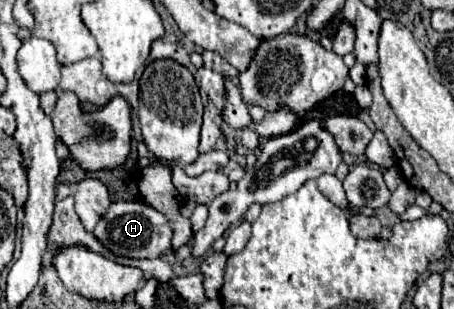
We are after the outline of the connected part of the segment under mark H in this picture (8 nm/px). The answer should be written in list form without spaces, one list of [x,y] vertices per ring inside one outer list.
[[[113,202],[107,210],[107,214],[99,220],[99,224],[93,230],[93,236],[115,256],[127,256],[127,258],[159,258],[165,254],[173,254],[171,236],[173,230],[167,222],[167,218],[155,210],[149,204],[143,202]]]

